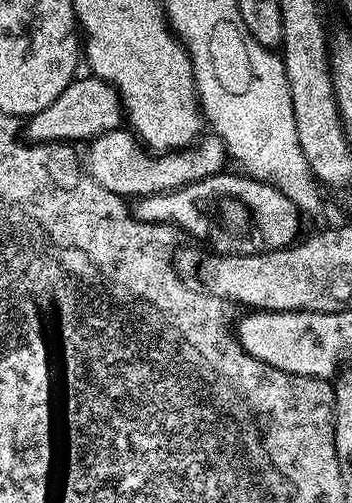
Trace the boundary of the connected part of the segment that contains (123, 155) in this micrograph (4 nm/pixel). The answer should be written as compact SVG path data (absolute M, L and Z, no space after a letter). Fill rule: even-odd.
M120 128L98 134L96 138L90 139L87 148L85 169L90 178L97 180L101 188L109 188L109 192L135 198L143 198L146 194L164 194L170 190L179 190L197 180L222 174L226 167L223 165L228 165L229 162L227 145L214 136L200 137L195 145L187 146L183 150L152 152L144 147L130 129Z

